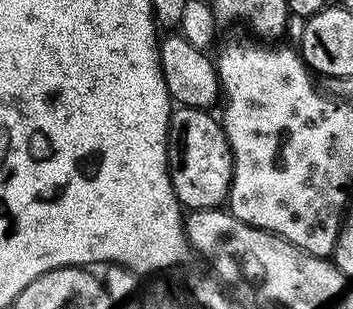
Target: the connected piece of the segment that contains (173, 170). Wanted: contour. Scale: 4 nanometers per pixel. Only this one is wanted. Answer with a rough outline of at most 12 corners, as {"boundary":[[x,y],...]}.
{"boundary":[[177,107],[168,173],[185,209],[218,208],[232,181],[224,125]]}

